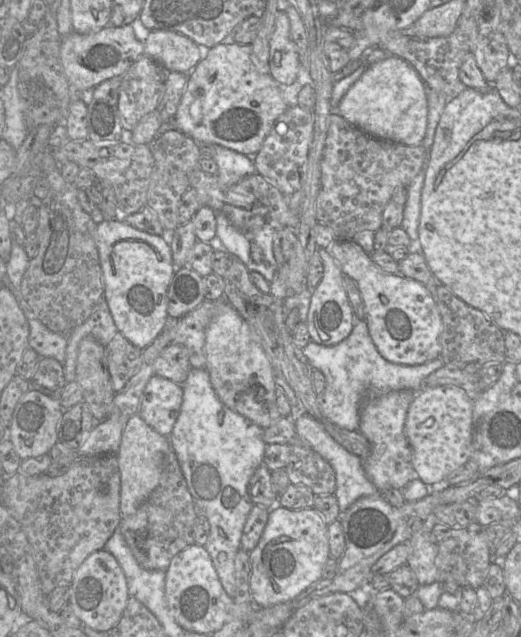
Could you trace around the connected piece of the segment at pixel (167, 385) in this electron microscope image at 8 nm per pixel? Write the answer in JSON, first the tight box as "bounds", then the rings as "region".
{"bounds":[138,374,182,437],"region":[[[154,374],[144,388],[138,414],[156,432],[169,437],[182,399],[182,384]]]}

